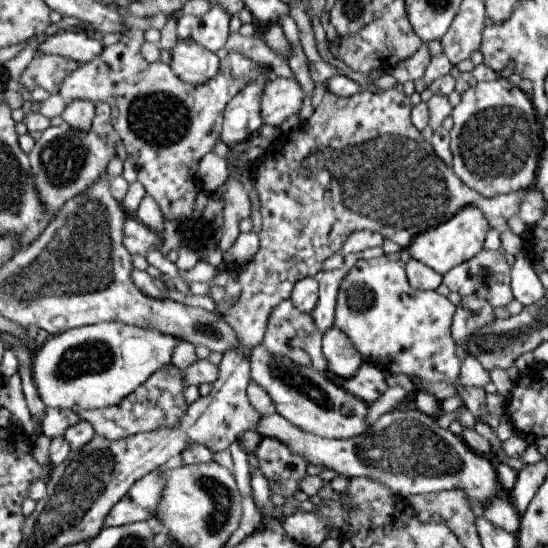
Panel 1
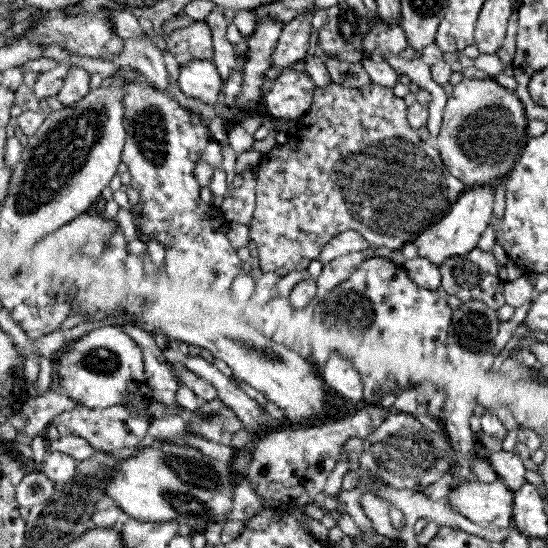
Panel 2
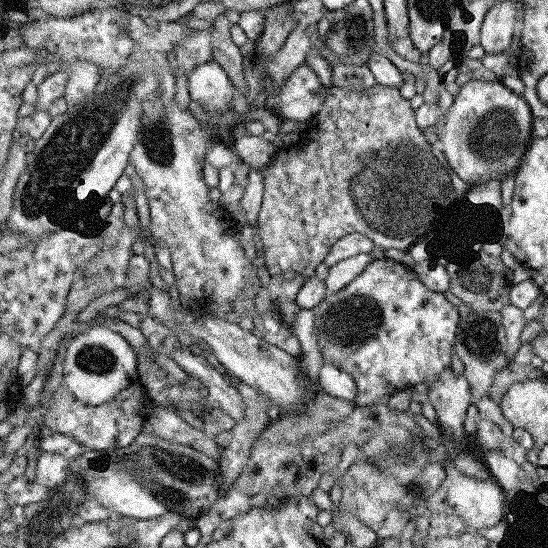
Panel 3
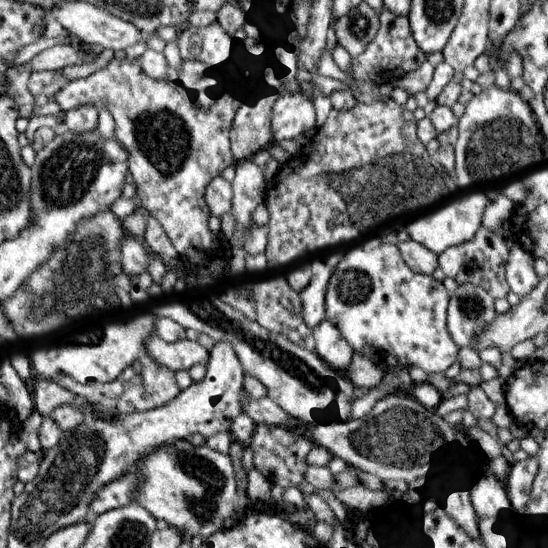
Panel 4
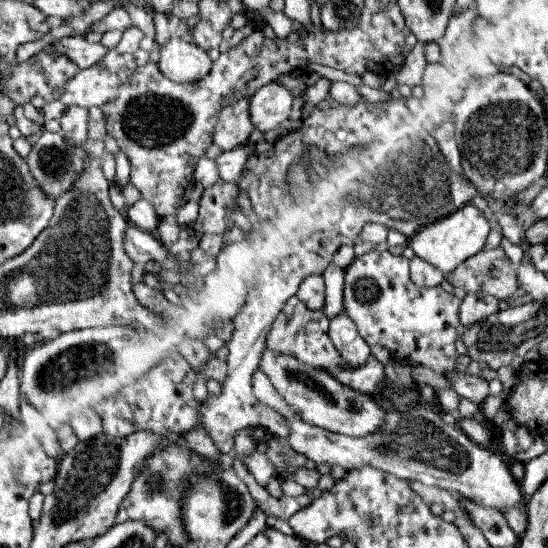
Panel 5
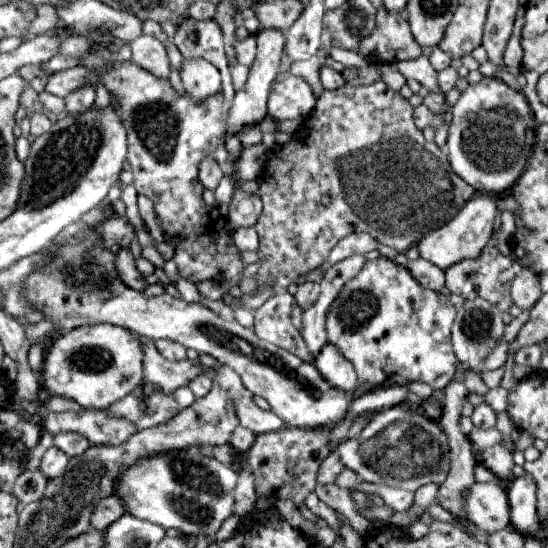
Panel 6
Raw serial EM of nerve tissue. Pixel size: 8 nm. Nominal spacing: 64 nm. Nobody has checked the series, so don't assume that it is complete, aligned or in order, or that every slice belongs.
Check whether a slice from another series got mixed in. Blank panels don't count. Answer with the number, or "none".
none

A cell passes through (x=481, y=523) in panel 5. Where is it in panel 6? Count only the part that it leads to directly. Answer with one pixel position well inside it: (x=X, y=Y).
(x=506, y=545)

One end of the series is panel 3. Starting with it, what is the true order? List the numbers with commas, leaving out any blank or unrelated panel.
3, 2, 6, 4, 1, 5

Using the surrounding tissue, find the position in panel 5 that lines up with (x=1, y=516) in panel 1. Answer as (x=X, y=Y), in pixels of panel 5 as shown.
(x=7, y=511)

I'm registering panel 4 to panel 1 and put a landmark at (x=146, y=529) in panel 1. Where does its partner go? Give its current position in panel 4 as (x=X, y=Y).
(x=142, y=517)

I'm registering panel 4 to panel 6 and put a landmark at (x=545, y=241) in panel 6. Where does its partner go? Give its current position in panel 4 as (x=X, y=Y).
(x=539, y=223)

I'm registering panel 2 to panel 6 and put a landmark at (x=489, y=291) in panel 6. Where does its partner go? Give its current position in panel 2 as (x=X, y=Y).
(x=482, y=289)

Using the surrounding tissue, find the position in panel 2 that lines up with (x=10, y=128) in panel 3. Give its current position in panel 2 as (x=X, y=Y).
(x=3, y=126)

